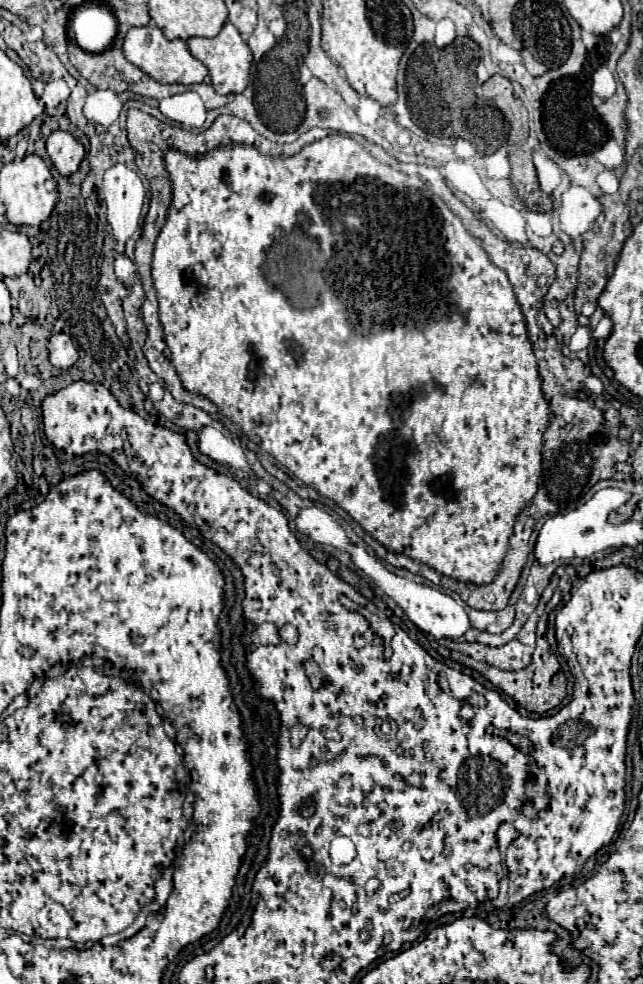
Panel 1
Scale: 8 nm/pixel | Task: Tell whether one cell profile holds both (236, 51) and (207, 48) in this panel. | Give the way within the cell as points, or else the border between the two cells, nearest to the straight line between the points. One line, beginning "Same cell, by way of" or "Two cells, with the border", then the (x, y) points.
Same cell, by way of (223, 47)

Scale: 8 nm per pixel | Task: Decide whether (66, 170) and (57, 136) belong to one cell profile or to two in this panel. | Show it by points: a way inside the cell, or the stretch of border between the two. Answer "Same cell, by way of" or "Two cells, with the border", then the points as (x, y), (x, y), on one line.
Same cell, by way of (66, 148)

